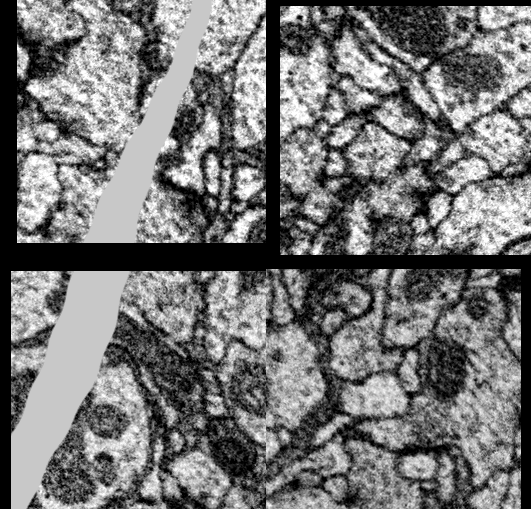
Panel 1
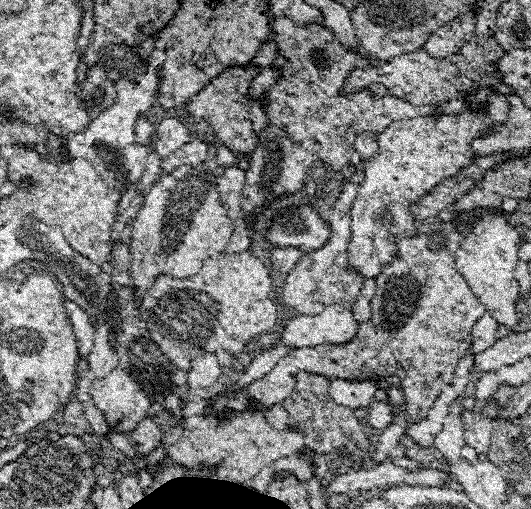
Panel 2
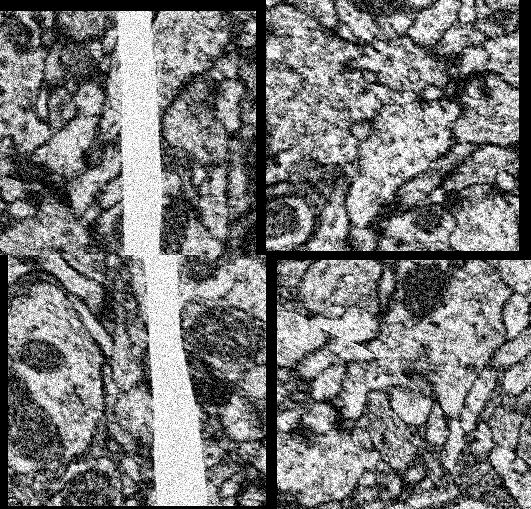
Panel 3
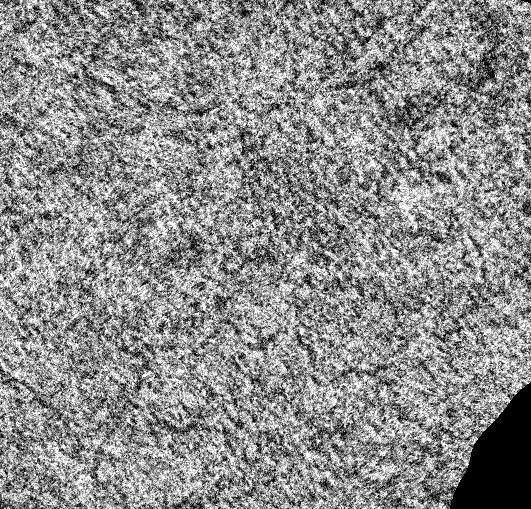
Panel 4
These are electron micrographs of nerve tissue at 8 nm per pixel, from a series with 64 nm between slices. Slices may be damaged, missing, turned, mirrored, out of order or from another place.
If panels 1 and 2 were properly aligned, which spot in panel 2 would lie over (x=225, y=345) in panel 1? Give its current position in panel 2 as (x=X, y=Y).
(x=153, y=271)

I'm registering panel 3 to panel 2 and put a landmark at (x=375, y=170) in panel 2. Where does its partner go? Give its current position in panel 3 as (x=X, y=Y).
(x=369, y=158)

